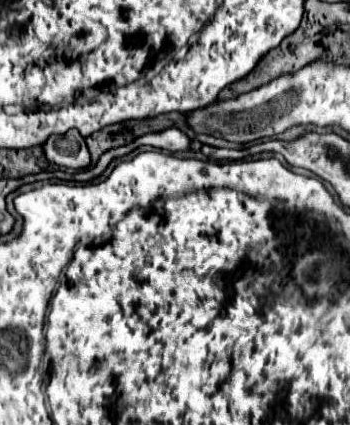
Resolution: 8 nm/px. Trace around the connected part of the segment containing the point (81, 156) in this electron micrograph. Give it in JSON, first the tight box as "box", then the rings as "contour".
{"box":[43,129,91,169],"contour":[[[75,129],[63,135],[51,135],[43,149],[47,159],[55,165],[63,165],[69,169],[87,169],[91,163],[85,139]]]}

